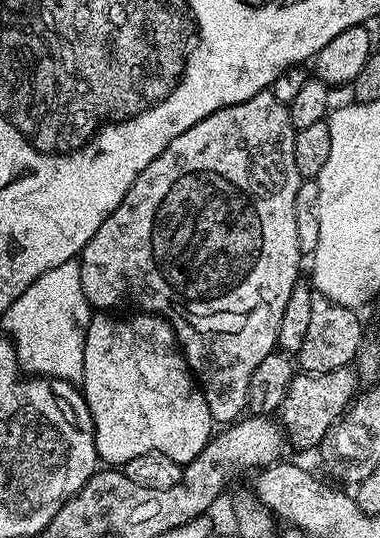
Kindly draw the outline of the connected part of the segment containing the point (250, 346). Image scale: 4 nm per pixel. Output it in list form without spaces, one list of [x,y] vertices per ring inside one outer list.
[[[271,90],[258,93],[250,97],[250,101],[242,101],[238,105],[230,105],[226,109],[218,109],[210,113],[198,125],[190,125],[186,133],[174,137],[142,173],[130,185],[126,197],[122,197],[122,205],[98,225],[98,233],[86,241],[86,245],[78,256],[78,266],[82,277],[82,293],[87,297],[89,304],[96,309],[116,309],[123,303],[133,299],[141,312],[150,315],[160,315],[171,325],[172,332],[176,335],[184,359],[200,390],[206,397],[206,405],[210,409],[210,417],[213,421],[236,421],[245,414],[248,405],[248,390],[250,389],[250,377],[258,364],[266,358],[271,351],[277,350],[276,338],[282,321],[282,309],[286,309],[286,301],[290,301],[290,293],[294,285],[301,278],[300,258],[302,252],[298,245],[298,221],[294,221],[294,197],[298,197],[298,189],[302,182],[298,173],[298,165],[294,165],[294,141],[296,140],[296,128],[290,121],[287,103],[278,101],[278,97],[272,95]]]

